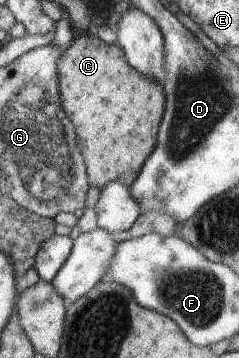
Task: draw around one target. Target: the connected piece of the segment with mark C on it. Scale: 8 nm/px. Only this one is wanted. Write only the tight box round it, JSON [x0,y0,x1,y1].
[57,33,166,190]

